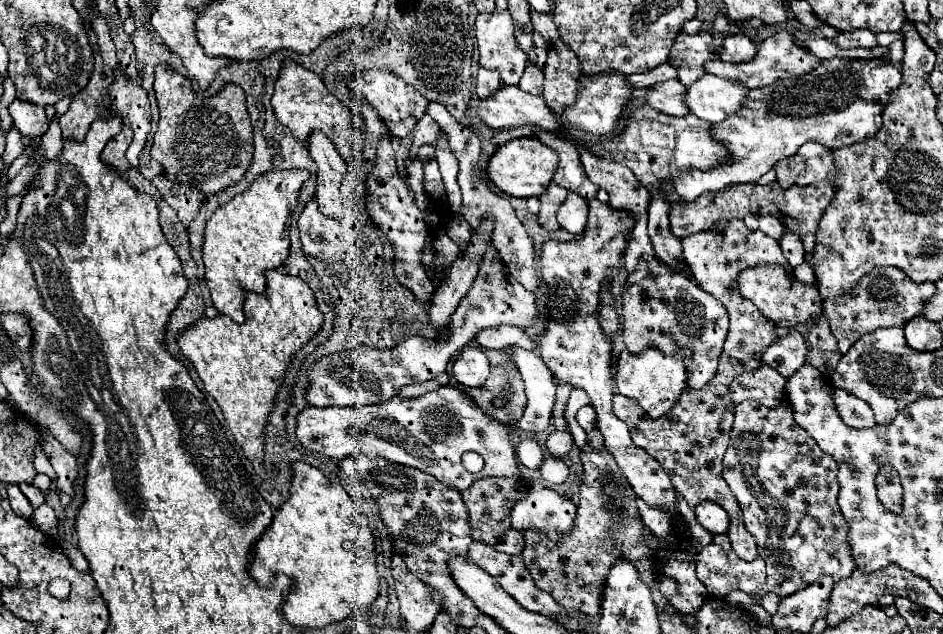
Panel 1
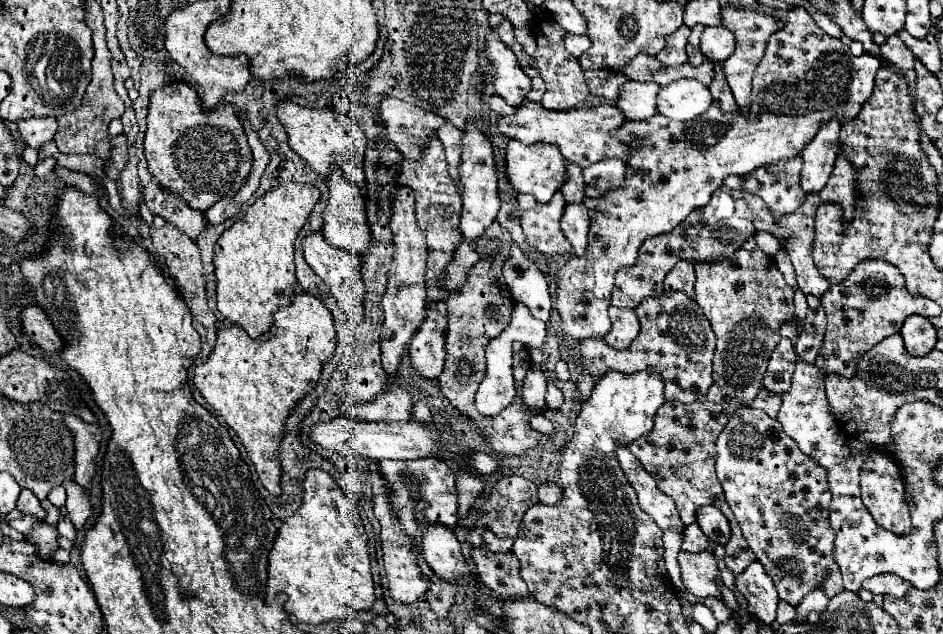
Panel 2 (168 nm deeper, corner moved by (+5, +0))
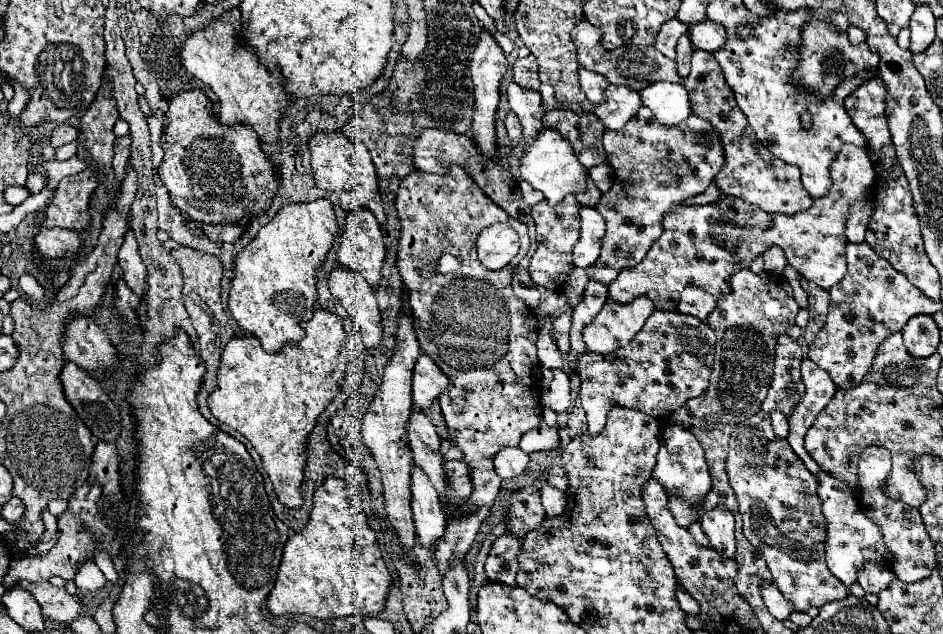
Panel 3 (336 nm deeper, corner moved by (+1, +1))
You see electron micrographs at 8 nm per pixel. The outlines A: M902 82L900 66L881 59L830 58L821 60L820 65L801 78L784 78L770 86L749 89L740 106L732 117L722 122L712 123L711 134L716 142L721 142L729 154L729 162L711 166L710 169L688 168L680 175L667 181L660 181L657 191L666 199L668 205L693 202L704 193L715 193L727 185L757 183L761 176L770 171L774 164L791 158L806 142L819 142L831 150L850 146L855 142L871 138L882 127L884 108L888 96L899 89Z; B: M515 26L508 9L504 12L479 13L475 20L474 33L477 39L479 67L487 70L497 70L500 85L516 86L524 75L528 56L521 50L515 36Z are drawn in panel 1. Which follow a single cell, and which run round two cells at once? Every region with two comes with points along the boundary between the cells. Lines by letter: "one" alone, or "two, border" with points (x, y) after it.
A: one
B: one

